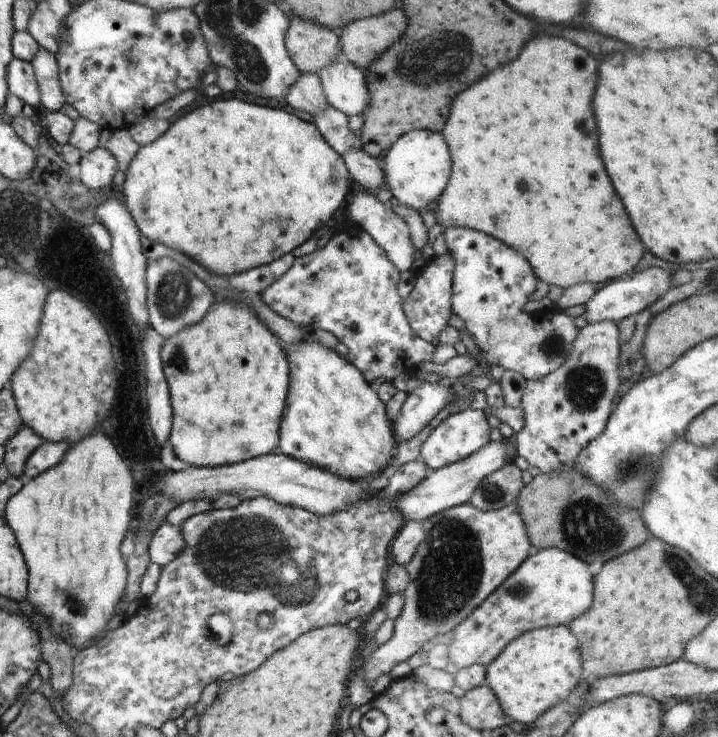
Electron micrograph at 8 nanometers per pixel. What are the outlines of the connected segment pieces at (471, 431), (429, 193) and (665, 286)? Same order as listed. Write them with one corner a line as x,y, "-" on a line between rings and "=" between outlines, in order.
472,408
452,413
444,419
426,438
420,446
420,456
426,462
428,468
436,470
443,466
448,466
453,462
458,462
462,458
476,454
490,442
490,425
487,420
486,411
473,410
=
415,129
398,137
381,163
386,188
390,189
400,205
417,211
439,200
452,172
452,160
444,137
441,133
425,129
=
650,267
641,272
634,272
624,280
616,279
599,286
595,294
585,304
583,316
588,324
602,321
620,322
632,315
637,316
644,308
648,308
663,294
666,294
672,286
670,271
660,267

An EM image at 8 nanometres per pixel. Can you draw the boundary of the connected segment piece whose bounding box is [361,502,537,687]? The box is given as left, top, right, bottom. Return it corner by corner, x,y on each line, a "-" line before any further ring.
464,503
443,510
422,522
426,538
418,544
416,554
405,564
410,582
403,592
404,604
400,616
395,620
395,629
388,642
379,645
370,658
363,663
362,674
366,686
372,687
382,674
389,674
399,662
406,661
420,648
439,634
452,632
468,614
472,614
494,590
496,590
530,555
537,552
526,534
524,521
516,503
508,504
498,510
484,512

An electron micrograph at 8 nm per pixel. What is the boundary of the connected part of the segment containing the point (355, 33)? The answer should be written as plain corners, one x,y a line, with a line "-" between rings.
402,9
389,10
386,14
380,16
364,17
350,22
348,26
341,28
339,35
340,50
342,50
342,58
350,61
356,68
363,70
380,58
380,54
384,54
395,41
401,38
404,31
408,29
407,16

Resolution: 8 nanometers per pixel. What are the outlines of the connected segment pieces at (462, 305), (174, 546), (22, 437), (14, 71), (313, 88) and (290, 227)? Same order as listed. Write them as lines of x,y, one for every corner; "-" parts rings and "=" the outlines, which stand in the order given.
452,226
445,228
446,244
455,260
451,305
454,314
460,316
465,330
480,348
481,357
470,372
473,377
484,376
483,364
502,366
521,374
525,380
536,380
560,368
572,350
579,329
573,319
564,313
550,318
534,316
524,311
528,298
539,282
532,266
520,252
504,242
473,229
=
162,524
156,529
148,548
150,560
164,568
180,554
185,542
179,527
=
26,425
18,430
18,434
14,438
10,438
5,444
5,453
2,464
4,464
12,476
21,478
22,470
30,458
30,454
44,444
44,439
38,434
34,434
32,429
=
14,57
14,60
8,64
8,93
18,96
34,109
42,106
40,86
36,82
31,63
=
304,74
296,80
296,84
284,96
292,108
316,116
326,110
328,98
322,90
322,82
317,74
=
218,98
214,102
192,107
184,116
170,123
170,128
148,144
141,146
138,154
130,163
125,172
123,199
125,207
132,215
138,230
152,242
158,242
178,250
189,256
194,262
208,268
212,275
231,276
247,272
252,268
270,264
273,260
282,258
284,254
292,252
298,246
306,242
308,238
315,236
315,231
324,226
338,208
346,200
346,195
352,189
351,176
342,158
320,134
320,131
310,122
300,119
289,111
260,106
242,102
234,98

